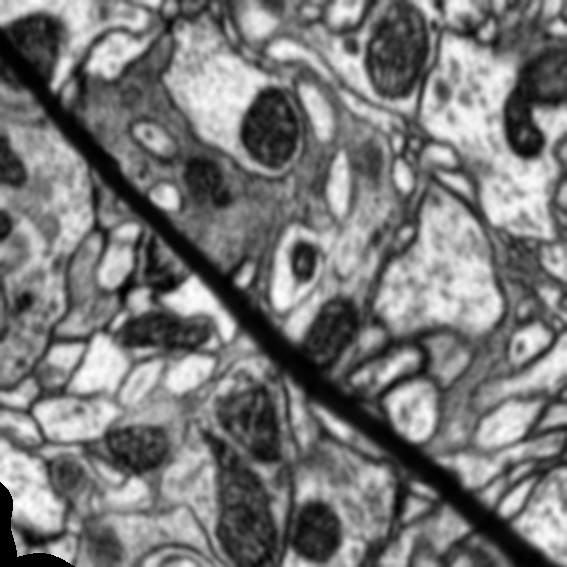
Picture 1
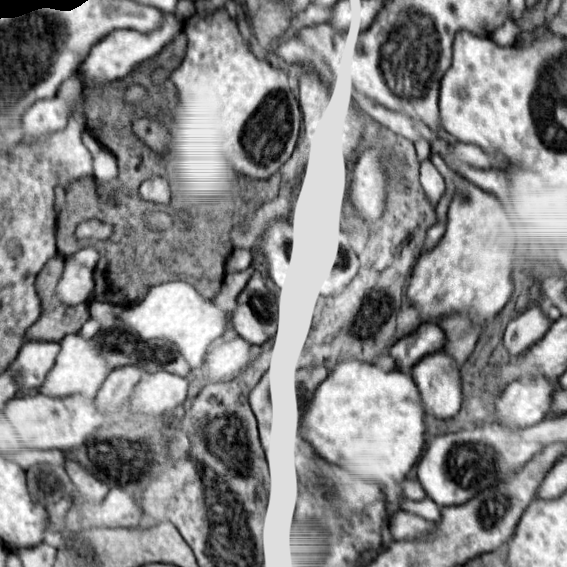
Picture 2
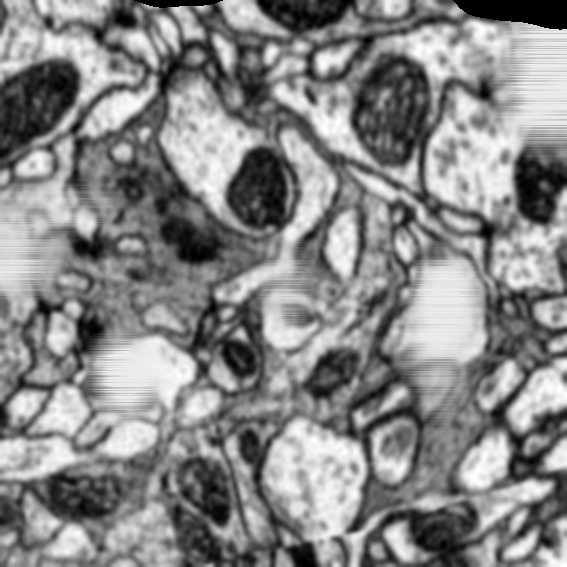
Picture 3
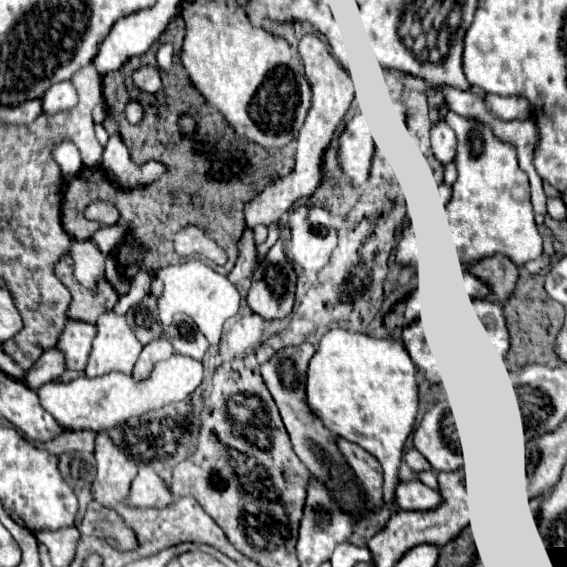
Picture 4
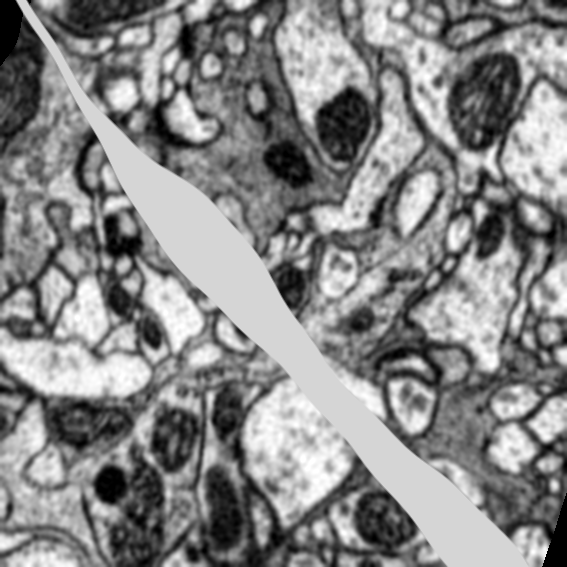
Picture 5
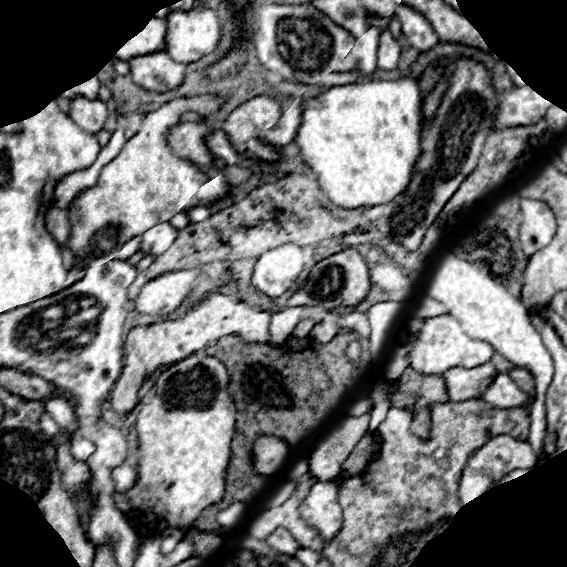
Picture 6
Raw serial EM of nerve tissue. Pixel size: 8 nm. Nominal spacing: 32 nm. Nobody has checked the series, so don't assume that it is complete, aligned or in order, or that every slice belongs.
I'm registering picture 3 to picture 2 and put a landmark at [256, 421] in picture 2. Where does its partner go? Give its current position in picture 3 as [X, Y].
[231, 471]

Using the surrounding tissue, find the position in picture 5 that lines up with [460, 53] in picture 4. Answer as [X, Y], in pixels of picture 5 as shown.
[499, 141]

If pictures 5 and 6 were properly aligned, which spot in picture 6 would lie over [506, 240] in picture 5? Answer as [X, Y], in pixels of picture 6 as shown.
[94, 224]

